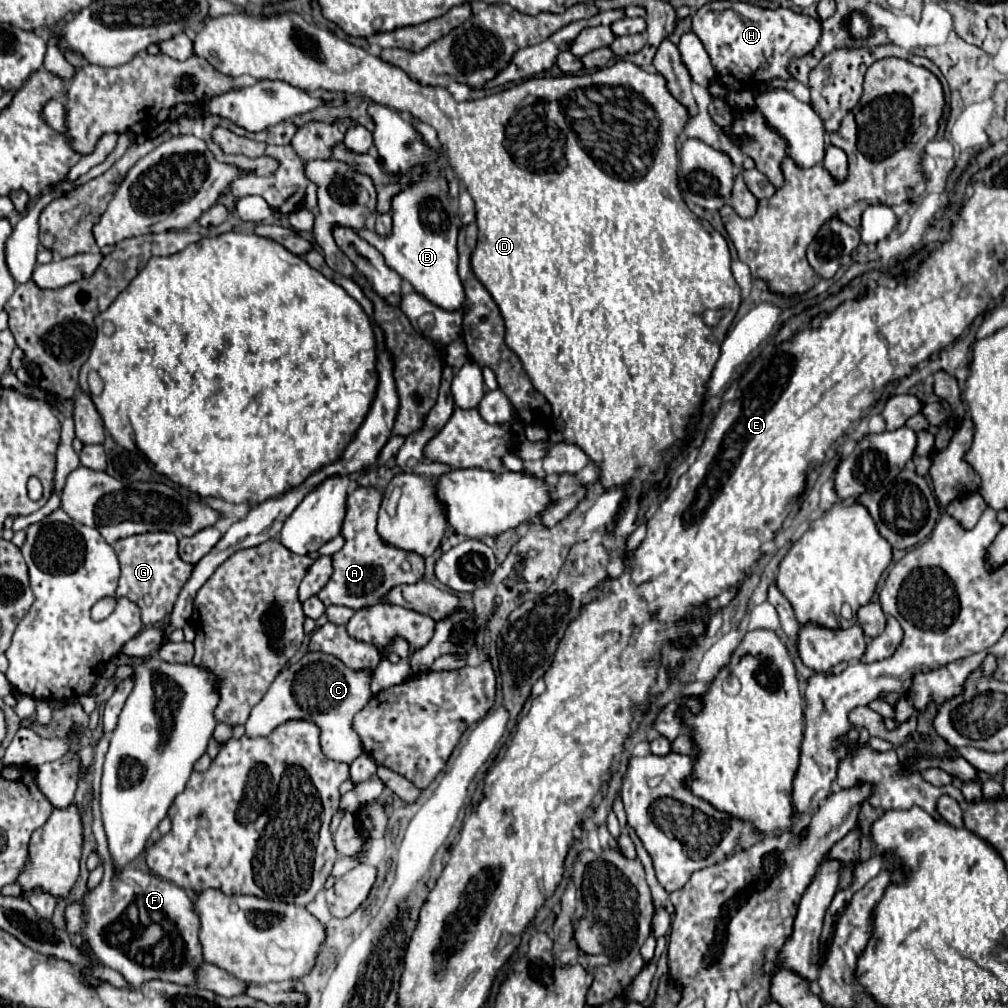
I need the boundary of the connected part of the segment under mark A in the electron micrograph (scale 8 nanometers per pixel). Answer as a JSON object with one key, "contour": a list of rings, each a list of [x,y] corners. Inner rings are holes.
{"contour":[[[359,487],[347,499],[347,515],[343,521],[343,537],[345,545],[341,551],[333,555],[333,575],[329,583],[317,597],[323,601],[325,607],[329,605],[343,605],[349,609],[365,609],[373,607],[387,597],[387,593],[405,583],[417,583],[423,579],[425,559],[421,555],[411,555],[409,551],[399,551],[389,543],[383,543],[377,533],[377,511],[381,505],[381,491],[375,487]],[[409,561],[411,571],[405,573],[399,563]]]}

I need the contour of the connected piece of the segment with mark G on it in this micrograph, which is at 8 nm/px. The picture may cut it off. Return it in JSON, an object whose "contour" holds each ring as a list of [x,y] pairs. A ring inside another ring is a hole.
{"contour":[[[167,531],[143,533],[119,539],[115,545],[115,553],[121,563],[121,577],[117,595],[125,595],[141,607],[143,625],[159,625],[165,617],[169,617],[173,603],[181,587],[189,581],[195,565],[181,561],[177,553],[177,537]]]}

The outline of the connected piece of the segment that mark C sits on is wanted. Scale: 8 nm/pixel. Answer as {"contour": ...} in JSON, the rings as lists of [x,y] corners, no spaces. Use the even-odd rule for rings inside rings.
{"contour":[[[309,651],[297,663],[287,665],[283,671],[279,671],[265,697],[251,709],[251,715],[245,723],[245,735],[269,735],[275,727],[287,721],[307,719],[321,731],[319,739],[325,757],[341,763],[353,763],[363,753],[363,745],[357,733],[351,729],[351,721],[355,713],[359,713],[373,697],[369,683],[371,671],[355,671],[335,655]]]}

